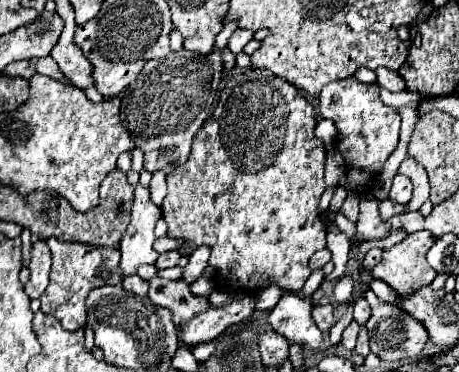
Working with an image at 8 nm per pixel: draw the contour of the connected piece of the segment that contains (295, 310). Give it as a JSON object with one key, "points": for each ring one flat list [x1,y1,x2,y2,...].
{"points":[[281,296,269,314,269,324,275,332,283,334,289,344,301,344,303,348,319,350,323,344,323,332,313,324,311,308,311,298]]}

